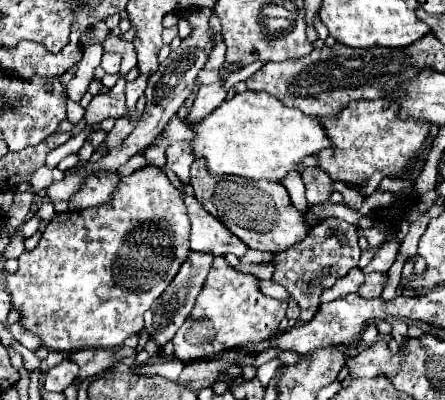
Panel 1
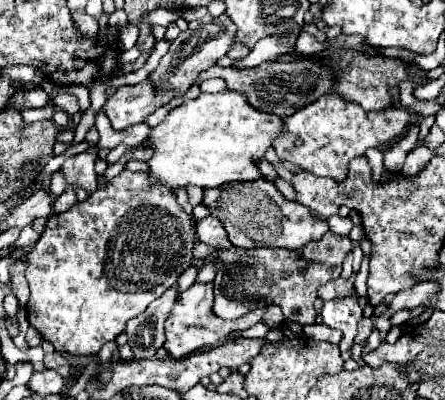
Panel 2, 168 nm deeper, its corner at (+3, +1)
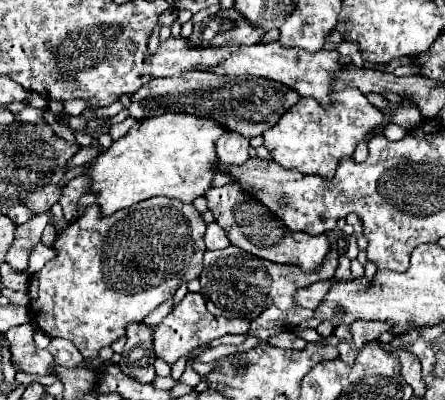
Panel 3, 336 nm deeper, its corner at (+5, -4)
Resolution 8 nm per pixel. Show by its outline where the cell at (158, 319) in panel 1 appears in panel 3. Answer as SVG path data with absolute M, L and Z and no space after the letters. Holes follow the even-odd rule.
M133 322L131 326L127 326L125 336L127 336L127 344L123 348L123 358L119 362L119 368L127 376L139 382L153 382L155 352L151 350L153 346L151 326L147 326L145 322Z

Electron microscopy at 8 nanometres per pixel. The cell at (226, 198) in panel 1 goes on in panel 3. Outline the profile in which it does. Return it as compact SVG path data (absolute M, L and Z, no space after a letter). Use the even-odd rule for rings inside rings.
M237 182L225 184L223 188L211 188L205 198L207 198L209 210L215 216L215 222L227 232L229 242L253 256L259 256L277 264L299 264L303 270L315 270L319 268L319 264L323 262L325 254L331 248L325 234L315 238L307 232L287 230L287 226L279 218L275 218L275 214L265 210L267 206L255 200L255 196L247 194L241 186L237 186Z

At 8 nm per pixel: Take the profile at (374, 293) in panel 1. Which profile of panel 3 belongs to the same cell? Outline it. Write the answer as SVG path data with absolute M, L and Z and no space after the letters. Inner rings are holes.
M315 282L303 290L299 290L295 294L295 302L303 308L311 308L315 310L315 306L319 306L319 302L323 302L323 298L327 296L327 290L331 288L331 282Z

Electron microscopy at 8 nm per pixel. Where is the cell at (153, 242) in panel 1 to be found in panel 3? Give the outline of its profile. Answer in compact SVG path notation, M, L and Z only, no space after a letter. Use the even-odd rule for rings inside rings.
M151 198L131 208L119 210L109 218L99 214L99 206L87 206L83 216L73 220L57 234L53 248L57 256L49 260L41 272L29 278L29 318L51 338L67 338L75 342L85 360L99 356L103 346L111 346L125 336L129 322L139 322L151 314L161 302L169 300L183 282L199 278L203 252L205 224L193 204L183 204L173 198Z

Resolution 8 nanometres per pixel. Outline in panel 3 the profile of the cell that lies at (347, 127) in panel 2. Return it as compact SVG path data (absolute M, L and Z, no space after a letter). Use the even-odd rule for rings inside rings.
M357 88L339 90L331 98L333 104L329 108L323 108L313 98L303 98L297 106L285 112L271 130L263 134L265 148L277 164L281 164L283 168L295 168L303 174L317 174L331 180L335 176L337 164L343 158L353 156L353 150L359 142L383 130L383 112L375 108Z

